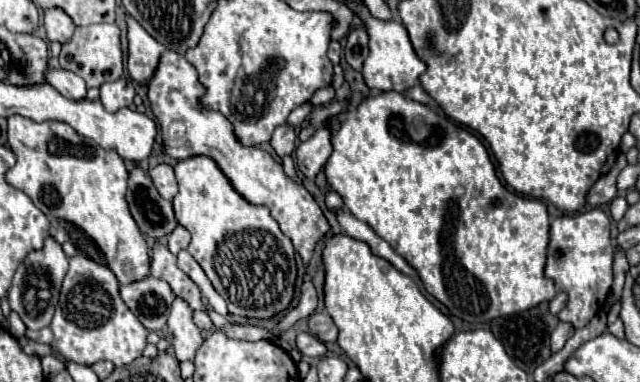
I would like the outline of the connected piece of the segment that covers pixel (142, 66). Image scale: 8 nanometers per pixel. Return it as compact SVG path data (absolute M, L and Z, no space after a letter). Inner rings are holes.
M126 18L128 22L128 72L134 82L148 84L156 72L158 60L166 50L160 42L156 42L134 18Z

